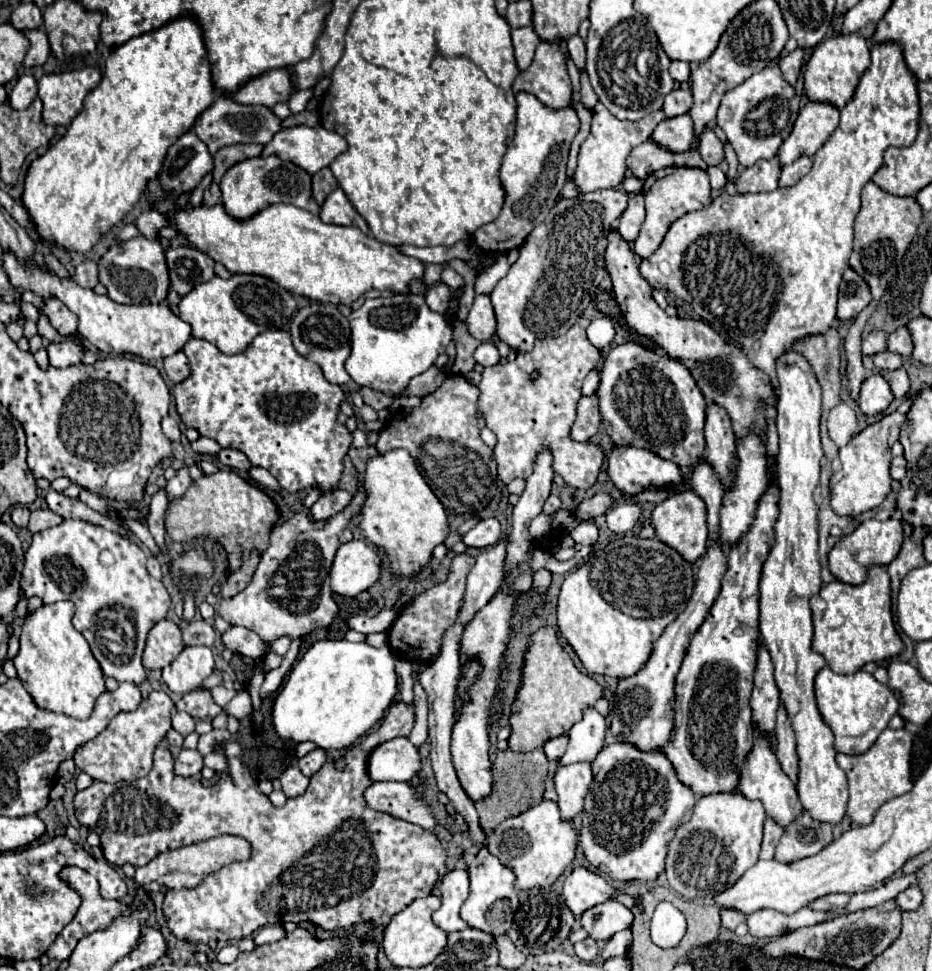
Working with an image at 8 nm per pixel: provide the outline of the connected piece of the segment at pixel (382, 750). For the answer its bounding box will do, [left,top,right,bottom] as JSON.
[367,738,421,782]

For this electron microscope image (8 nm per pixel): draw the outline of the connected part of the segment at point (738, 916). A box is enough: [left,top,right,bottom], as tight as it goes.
[721,908,745,930]

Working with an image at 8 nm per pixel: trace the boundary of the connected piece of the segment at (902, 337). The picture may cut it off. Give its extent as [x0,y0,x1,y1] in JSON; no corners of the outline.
[887,326,913,358]

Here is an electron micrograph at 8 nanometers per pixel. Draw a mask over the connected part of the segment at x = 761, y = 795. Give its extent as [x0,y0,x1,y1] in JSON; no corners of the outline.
[737,728,803,860]

